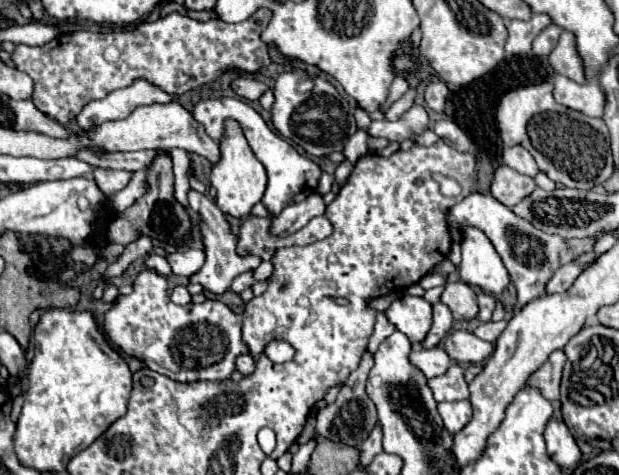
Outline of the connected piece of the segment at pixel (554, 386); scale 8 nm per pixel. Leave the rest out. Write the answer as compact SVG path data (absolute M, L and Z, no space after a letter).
M556 350L550 354L550 358L536 370L526 382L526 388L536 388L542 392L542 396L550 402L558 400L558 388L560 388L560 376L562 366L566 362L566 356L562 350Z

